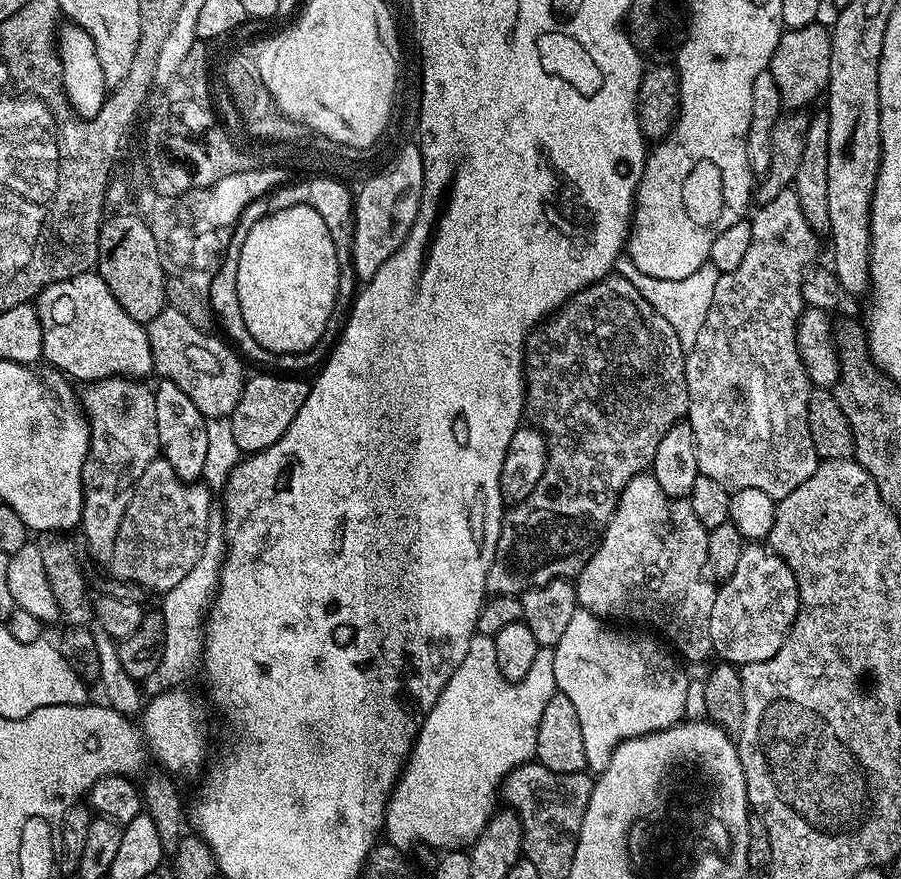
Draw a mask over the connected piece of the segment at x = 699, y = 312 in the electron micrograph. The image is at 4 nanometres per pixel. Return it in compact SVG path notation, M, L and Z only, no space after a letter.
M622 254L616 260L614 270L617 275L626 278L654 306L654 310L666 318L666 322L670 326L673 326L682 348L686 352L692 349L694 342L697 341L699 331L702 330L703 323L706 322L710 304L713 302L714 287L717 286L717 280L720 277L717 268L709 262L697 265L692 271L681 276L665 276L638 269L638 266L635 266L627 255Z

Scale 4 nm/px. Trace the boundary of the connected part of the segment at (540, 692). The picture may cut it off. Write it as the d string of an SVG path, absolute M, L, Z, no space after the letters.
M479 634L473 636L466 658L462 658L458 670L454 670L438 702L434 702L430 714L424 719L412 754L388 798L382 829L387 843L401 850L408 850L419 840L424 846L433 844L439 850L460 850L471 845L494 813L492 808L488 809L488 792L499 793L506 777L535 757L538 722L542 710L546 710L546 702L550 702L554 695L557 690L551 648L541 648L534 658L534 666L530 666L530 674L526 674L520 683L511 684L498 670L495 639Z

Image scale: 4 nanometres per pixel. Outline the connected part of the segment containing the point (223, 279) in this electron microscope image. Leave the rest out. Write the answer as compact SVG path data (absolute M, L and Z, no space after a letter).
M280 188L280 196L270 192L257 198L254 202L250 202L250 206L246 206L246 210L242 210L240 220L237 222L230 242L225 251L222 253L221 263L210 286L210 300L213 315L216 317L217 323L221 324L224 332L223 335L235 346L241 357L244 357L249 363L256 362L258 364L268 364L269 369L284 374L302 374L304 370L317 369L326 359L328 353L340 339L340 334L344 330L344 322L348 318L348 313L352 311L352 301L358 295L358 277L354 270L354 254L352 247L348 245L348 224L326 224L326 230L336 228L336 237L334 237L334 250L338 254L338 294L334 302L334 310L330 314L330 320L327 322L326 328L323 329L322 336L319 338L315 346L305 349L303 352L295 352L294 354L276 355L274 352L266 350L265 347L259 346L255 341L250 330L246 330L246 322L242 317L242 306L239 305L238 299L238 261L241 254L242 242L246 242L246 234L250 230L250 226L254 226L254 222L258 222L264 216L269 216L271 212L278 210L286 210L290 207L291 202L288 196L284 196L284 192Z

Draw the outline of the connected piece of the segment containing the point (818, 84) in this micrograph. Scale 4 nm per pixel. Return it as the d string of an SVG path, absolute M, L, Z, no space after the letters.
M812 23L801 28L789 28L780 34L780 41L772 55L770 71L778 82L781 105L788 110L804 110L828 91L830 78L830 50L832 33L824 25Z

